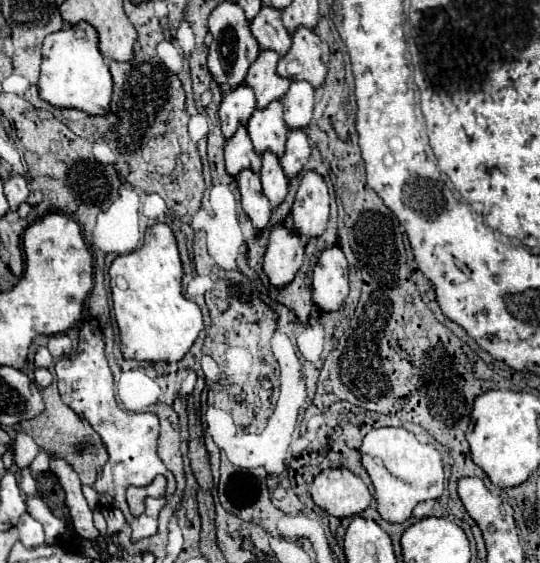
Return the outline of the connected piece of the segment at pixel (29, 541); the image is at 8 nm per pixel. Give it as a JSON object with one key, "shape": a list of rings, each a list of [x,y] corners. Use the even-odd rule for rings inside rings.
{"shape":[[[24,513],[18,521],[18,533],[20,533],[20,541],[24,543],[24,547],[38,547],[46,543],[44,537],[44,527],[32,519],[28,513]]]}

